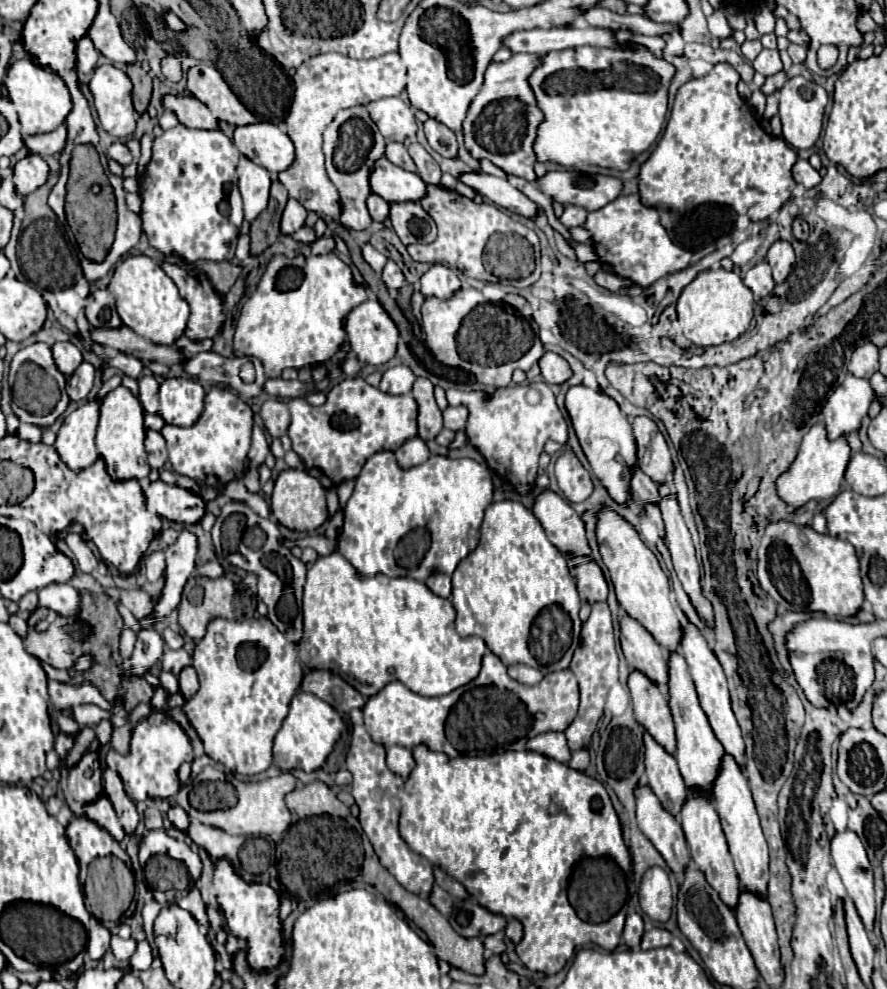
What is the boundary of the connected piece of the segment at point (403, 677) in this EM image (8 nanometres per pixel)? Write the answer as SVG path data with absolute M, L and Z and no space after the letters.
M333 552L329 556L321 556L321 558L317 558L317 562L311 564L311 568L307 572L307 582L305 582L305 594L303 594L303 620L305 620L303 638L297 644L301 662L305 666L313 668L313 670L317 668L317 670L329 670L329 672L331 672L331 662L333 662L333 672L337 672L341 678L345 678L345 682L349 682L365 698L377 694L385 684L389 684L393 680L399 680L409 690L413 690L413 692L417 692L421 696L443 696L443 694L449 694L455 688L465 686L465 684L469 684L471 680L477 678L477 674L481 670L481 660L483 660L483 656L487 652L487 646L485 646L485 642L481 638L475 638L475 636L473 638L461 638L457 634L457 630L455 630L455 609L453 608L453 604L447 598L441 598L441 596L433 594L423 582L417 582L413 578L389 578L385 574L377 574L373 578L357 576L355 568L343 556L339 556L337 552Z

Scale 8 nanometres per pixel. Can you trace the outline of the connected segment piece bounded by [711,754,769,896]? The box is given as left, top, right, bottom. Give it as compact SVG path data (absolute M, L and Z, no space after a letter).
M725 754L721 758L721 766L719 766L719 774L713 782L713 804L715 810L721 818L723 824L723 832L727 836L727 844L729 844L729 852L733 856L741 886L749 892L757 892L761 896L765 896L767 890L767 880L769 880L769 850L767 850L767 842L759 824L759 816L753 804L753 798L749 794L749 782L747 776L743 774L741 766L735 762L735 758L731 754Z

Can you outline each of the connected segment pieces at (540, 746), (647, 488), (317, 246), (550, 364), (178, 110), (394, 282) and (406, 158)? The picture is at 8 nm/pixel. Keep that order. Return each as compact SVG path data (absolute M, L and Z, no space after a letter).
M545 732L537 738L531 738L527 742L527 750L535 750L539 754L545 754L549 758L555 758L557 762L567 762L571 758L567 738L563 732Z
M633 466L633 478L631 478L631 494L635 500L645 500L645 502L659 502L659 492L657 484L643 474L637 466Z
M323 236L323 238L319 238L319 240L315 240L313 244L311 244L311 250L313 250L313 254L327 254L327 252L331 252L335 248L335 242L333 242L333 238L331 236Z
M545 352L539 360L539 368L541 368L541 376L549 384L563 384L571 376L569 364L555 352Z
M163 96L163 106L167 110L173 110L179 118L179 122L187 128L217 128L215 116L193 96Z
M387 260L385 268L383 268L381 278L383 278L385 286L387 286L387 288L391 288L391 290L399 290L399 288L401 288L401 284L405 282L405 276L401 274L399 266L397 266L393 260Z
M387 142L385 156L387 156L393 164L397 164L397 166L401 166L401 168L405 168L405 170L411 170L411 172L415 170L415 164L413 164L411 156L407 154L407 148L405 148L401 142Z

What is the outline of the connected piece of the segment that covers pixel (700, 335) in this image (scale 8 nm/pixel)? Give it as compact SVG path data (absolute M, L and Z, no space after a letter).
M703 270L681 292L677 300L677 316L683 334L697 346L715 346L739 338L751 324L755 300L751 290L733 270Z

